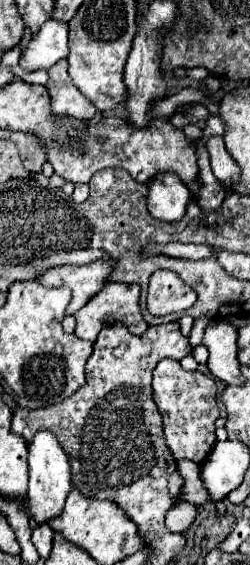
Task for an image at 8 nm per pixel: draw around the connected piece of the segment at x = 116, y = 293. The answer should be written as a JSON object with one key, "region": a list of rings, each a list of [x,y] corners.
{"region":[[[110,282],[102,292],[98,292],[84,308],[76,312],[76,330],[74,334],[82,340],[96,342],[98,332],[108,326],[108,324],[124,324],[132,334],[142,336],[148,330],[146,320],[140,314],[140,286],[136,284],[120,284],[120,282]]]}

